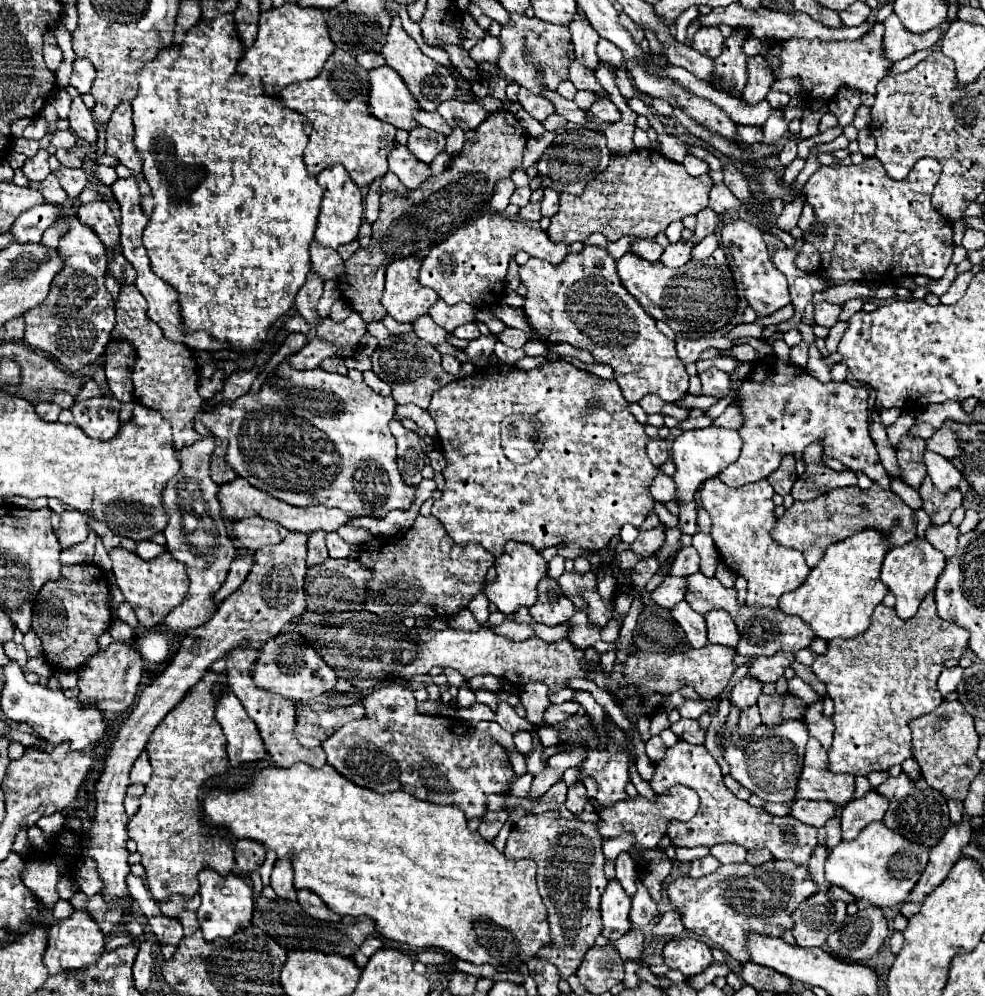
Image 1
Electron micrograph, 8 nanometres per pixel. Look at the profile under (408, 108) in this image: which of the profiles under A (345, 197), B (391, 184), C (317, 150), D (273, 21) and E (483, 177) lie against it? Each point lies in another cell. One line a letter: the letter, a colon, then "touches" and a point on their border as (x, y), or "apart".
A: apart
B: apart
C: touches (368, 108)
D: apart
E: apart

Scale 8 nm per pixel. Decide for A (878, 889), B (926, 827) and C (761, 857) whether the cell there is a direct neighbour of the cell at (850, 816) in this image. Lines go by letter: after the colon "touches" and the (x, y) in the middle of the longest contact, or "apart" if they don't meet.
A: touches (862, 830)
B: touches (887, 800)
C: apart

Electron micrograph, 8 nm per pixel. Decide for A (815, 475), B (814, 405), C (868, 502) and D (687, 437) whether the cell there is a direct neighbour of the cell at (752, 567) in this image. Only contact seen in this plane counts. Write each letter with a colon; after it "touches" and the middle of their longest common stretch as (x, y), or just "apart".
A: apart
B: touches (738, 486)
C: touches (788, 546)
D: touches (705, 480)

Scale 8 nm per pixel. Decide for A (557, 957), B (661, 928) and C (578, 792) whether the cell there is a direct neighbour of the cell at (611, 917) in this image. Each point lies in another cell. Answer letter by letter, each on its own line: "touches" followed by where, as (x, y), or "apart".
A: touches (599, 907)
B: apart
C: apart

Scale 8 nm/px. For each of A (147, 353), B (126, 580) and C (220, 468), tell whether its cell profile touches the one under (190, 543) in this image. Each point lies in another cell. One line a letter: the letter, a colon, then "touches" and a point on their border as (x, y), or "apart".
A: touches (189, 445)
B: touches (187, 585)
C: touches (210, 464)

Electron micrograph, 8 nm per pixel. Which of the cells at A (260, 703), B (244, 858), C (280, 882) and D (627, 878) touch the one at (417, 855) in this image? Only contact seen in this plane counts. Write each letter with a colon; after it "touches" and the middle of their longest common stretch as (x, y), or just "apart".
A: touches (301, 762)
B: touches (253, 840)
C: touches (292, 868)
D: apart

